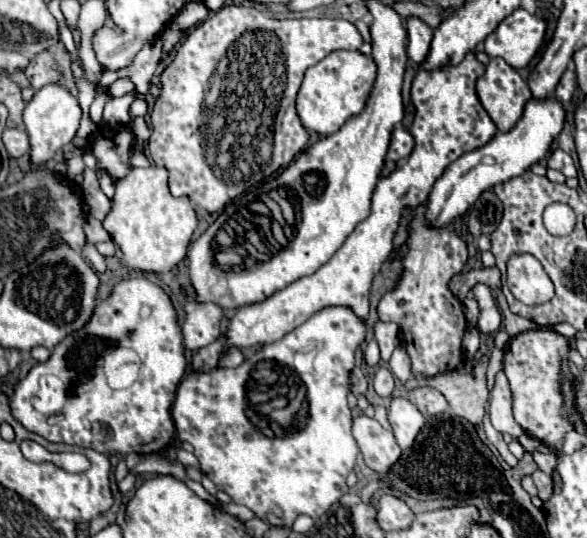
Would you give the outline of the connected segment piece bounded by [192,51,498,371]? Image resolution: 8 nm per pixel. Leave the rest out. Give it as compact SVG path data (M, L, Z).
M472 51L458 65L416 71L416 77L412 81L412 103L416 107L416 115L410 127L416 145L406 163L400 163L390 175L382 177L376 183L370 217L356 225L356 229L348 235L348 239L334 253L334 257L328 263L324 263L314 275L298 279L296 283L274 293L262 303L240 307L236 315L230 319L226 333L222 333L210 345L200 347L192 353L192 365L196 371L216 369L230 347L244 349L274 343L276 339L282 339L288 331L296 329L310 315L324 307L348 305L356 311L360 319L368 319L370 285L380 265L386 261L394 247L392 239L396 235L396 227L400 225L404 211L414 211L428 199L434 181L446 171L446 167L452 161L456 161L460 155L468 151L486 145L498 133L496 123L492 123L490 115L484 111L474 89L478 71L484 69L486 67L474 57Z

